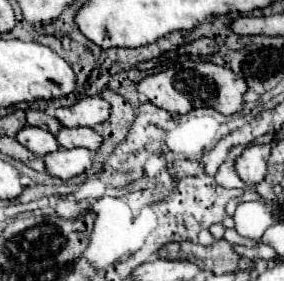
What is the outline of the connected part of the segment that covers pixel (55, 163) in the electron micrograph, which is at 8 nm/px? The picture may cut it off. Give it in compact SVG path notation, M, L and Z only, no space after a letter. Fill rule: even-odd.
M61 147L49 155L43 155L41 159L45 161L47 173L65 181L89 169L93 153L89 149L63 149Z

